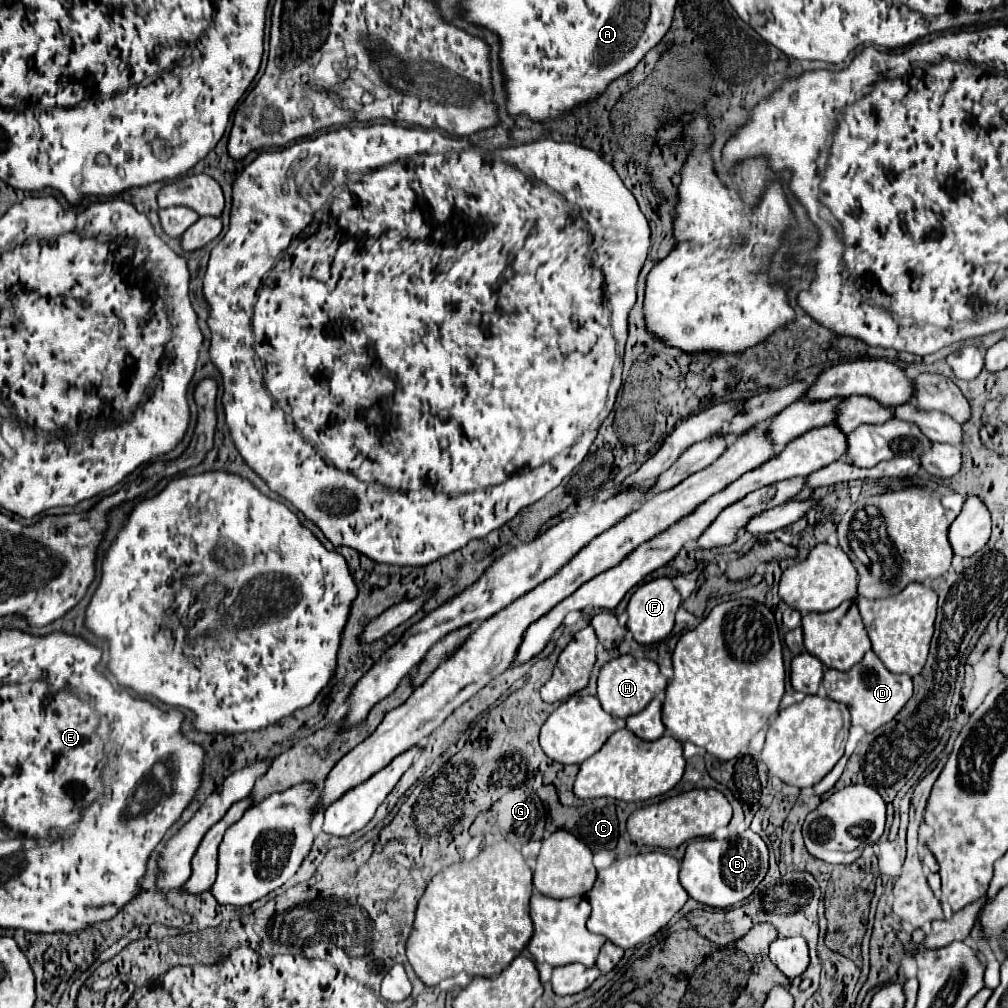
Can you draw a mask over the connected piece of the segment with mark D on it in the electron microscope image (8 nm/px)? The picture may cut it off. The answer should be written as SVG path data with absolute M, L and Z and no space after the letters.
M867 651L865 657L859 661L859 665L851 667L845 673L841 673L837 669L827 669L827 673L823 677L823 687L827 689L827 697L831 697L833 701L839 701L839 703L845 703L849 707L851 725L859 725L867 733L889 723L913 695L911 677L895 675L895 673L887 671L885 665L879 661L879 657L873 651Z

